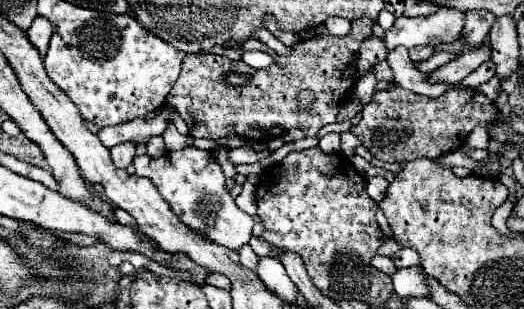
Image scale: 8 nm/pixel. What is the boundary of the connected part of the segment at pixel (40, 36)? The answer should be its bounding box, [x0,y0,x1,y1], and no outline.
[25,16,53,56]

